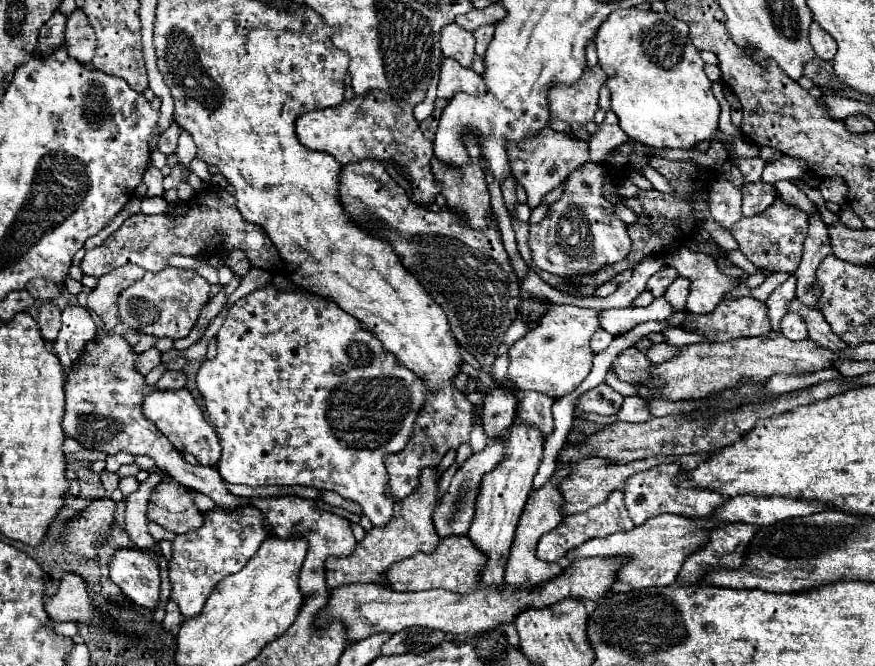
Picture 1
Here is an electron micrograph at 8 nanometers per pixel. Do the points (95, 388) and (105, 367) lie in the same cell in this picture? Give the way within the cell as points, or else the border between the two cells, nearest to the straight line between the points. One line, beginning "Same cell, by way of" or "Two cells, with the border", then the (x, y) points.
Same cell, by way of (96, 388)

